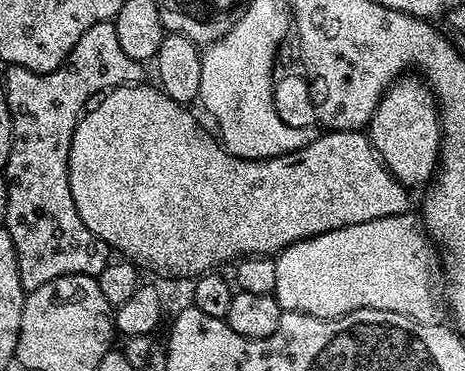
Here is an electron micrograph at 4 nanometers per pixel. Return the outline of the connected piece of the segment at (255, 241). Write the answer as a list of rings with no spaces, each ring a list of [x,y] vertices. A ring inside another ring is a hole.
[[[148,84],[119,85],[117,89],[109,89],[81,116],[72,136],[72,146],[68,156],[68,182],[70,195],[74,195],[74,207],[82,223],[86,223],[86,227],[90,227],[90,231],[94,231],[98,239],[105,241],[109,250],[116,252],[117,249],[120,252],[117,254],[121,258],[131,261],[141,270],[149,269],[157,278],[195,279],[204,273],[219,270],[224,267],[220,265],[226,264],[227,261],[232,263],[242,257],[275,255],[281,249],[310,239],[314,235],[322,235],[326,231],[338,231],[342,227],[366,223],[379,217],[397,217],[409,212],[409,190],[402,183],[398,183],[396,176],[386,168],[380,156],[376,154],[375,147],[368,140],[367,132],[355,129],[324,131],[306,147],[293,153],[283,153],[277,157],[262,157],[258,161],[247,161],[244,157],[236,157],[228,152],[213,134],[212,138],[192,118],[193,110],[189,106],[179,105],[177,101],[170,99],[170,95],[166,95],[163,89],[155,84],[152,84],[153,86]]]

